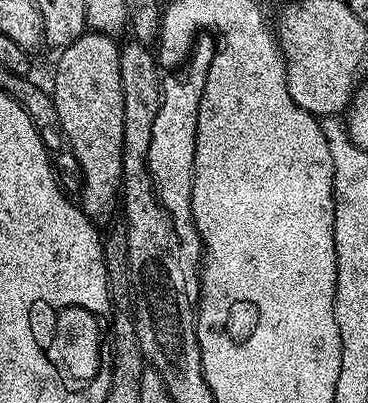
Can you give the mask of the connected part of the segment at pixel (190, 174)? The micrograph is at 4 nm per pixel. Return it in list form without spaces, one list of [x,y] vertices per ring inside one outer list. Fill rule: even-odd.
[[[198,32],[188,61],[171,77],[161,82],[159,112],[155,115],[151,129],[148,150],[148,171],[160,205],[172,217],[176,239],[179,241],[179,270],[182,271],[184,288],[191,301],[200,296],[200,263],[204,258],[202,237],[193,221],[191,193],[194,191],[195,141],[198,133],[199,105],[202,103],[203,89],[206,88],[207,73],[217,52],[216,36],[213,32]]]

